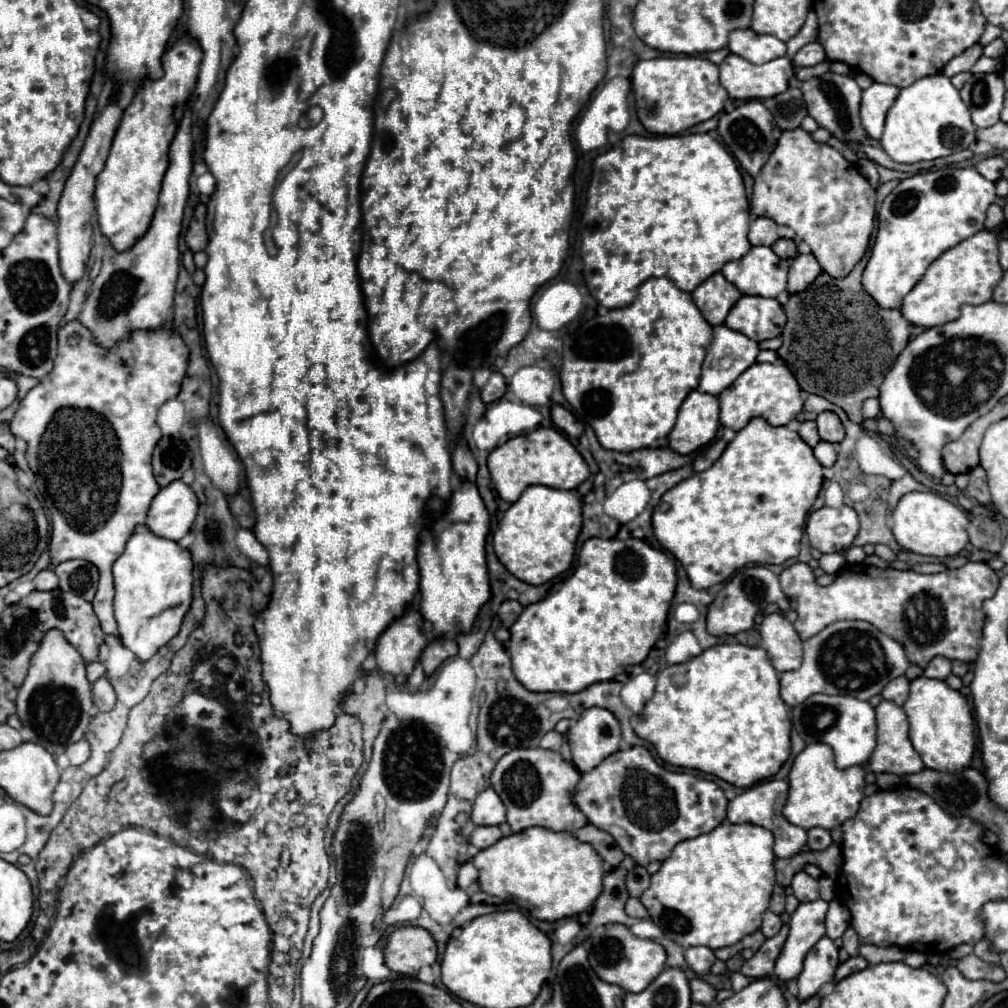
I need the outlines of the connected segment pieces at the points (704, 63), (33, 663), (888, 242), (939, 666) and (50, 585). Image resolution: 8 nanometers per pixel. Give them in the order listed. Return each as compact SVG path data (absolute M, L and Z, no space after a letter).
M700 55L660 56L642 60L634 66L632 88L636 94L638 118L644 128L654 134L680 134L694 124L710 120L722 110L724 100L728 98L718 80L718 66Z
M48 630L30 660L22 686L18 688L16 708L20 722L26 728L32 728L46 748L58 750L54 752L54 756L58 756L66 744L84 738L84 730L90 724L92 706L92 686L86 680L86 664L80 652L64 638L60 630Z
M946 166L904 178L880 206L876 242L862 274L864 290L880 306L900 308L904 296L942 252L984 228L986 210L994 198L994 182L986 180L974 166Z
M936 656L928 662L928 666L924 668L924 676L928 678L938 678L938 680L946 680L946 676L950 674L950 660L948 658L942 658L942 656Z
M46 568L32 580L32 584L36 590L56 590L58 588L58 576Z

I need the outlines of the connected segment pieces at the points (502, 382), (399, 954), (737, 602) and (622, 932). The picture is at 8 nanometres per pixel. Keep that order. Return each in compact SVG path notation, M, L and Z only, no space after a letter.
M494 372L488 380L488 384L482 388L482 402L484 404L492 404L492 402L498 402L504 392L506 392L506 378L500 374L500 372Z
M400 926L388 936L384 960L392 972L416 976L422 966L436 962L436 942L432 934L420 926Z
M748 566L738 570L730 582L716 594L714 602L708 606L708 614L706 614L706 626L708 632L712 636L734 636L738 632L750 630L754 626L754 618L756 614L766 608L770 602L774 602L782 612L786 612L790 608L790 600L788 596L782 592L778 576L768 570L766 566Z
M606 924L602 930L604 936L596 934L596 944L590 948L590 966L604 982L614 982L626 992L638 992L666 968L666 950L658 942L636 938L624 924Z

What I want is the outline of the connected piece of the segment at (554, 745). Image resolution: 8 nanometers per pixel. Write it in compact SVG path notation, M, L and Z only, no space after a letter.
M550 730L550 732L542 738L542 742L540 742L540 746L542 746L542 748L548 748L548 750L558 750L560 744L562 744L562 734L558 734L556 730Z

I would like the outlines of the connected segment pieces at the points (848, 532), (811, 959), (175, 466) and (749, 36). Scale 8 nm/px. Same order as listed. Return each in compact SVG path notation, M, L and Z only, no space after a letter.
M850 506L814 510L806 524L806 534L812 548L826 552L842 552L858 534L858 514Z
M824 936L804 960L804 970L798 976L798 1000L808 1000L822 984L832 982L838 964L838 948L828 936Z
M162 436L154 448L152 466L154 476L160 486L168 486L172 480L178 480L192 464L188 456L188 446L180 438Z
M734 30L730 34L730 52L746 58L752 64L764 64L786 56L786 44L770 34L756 34L754 30Z

